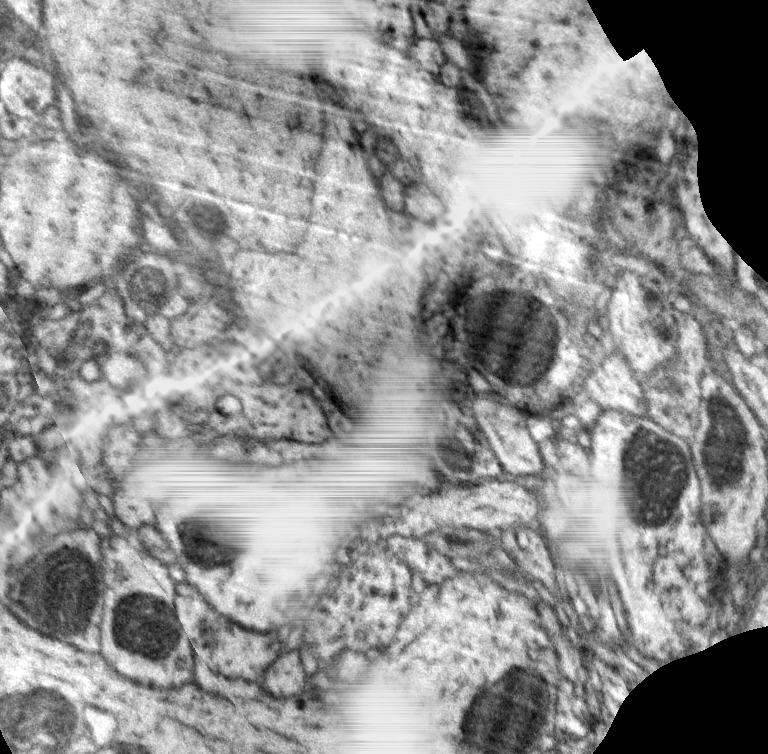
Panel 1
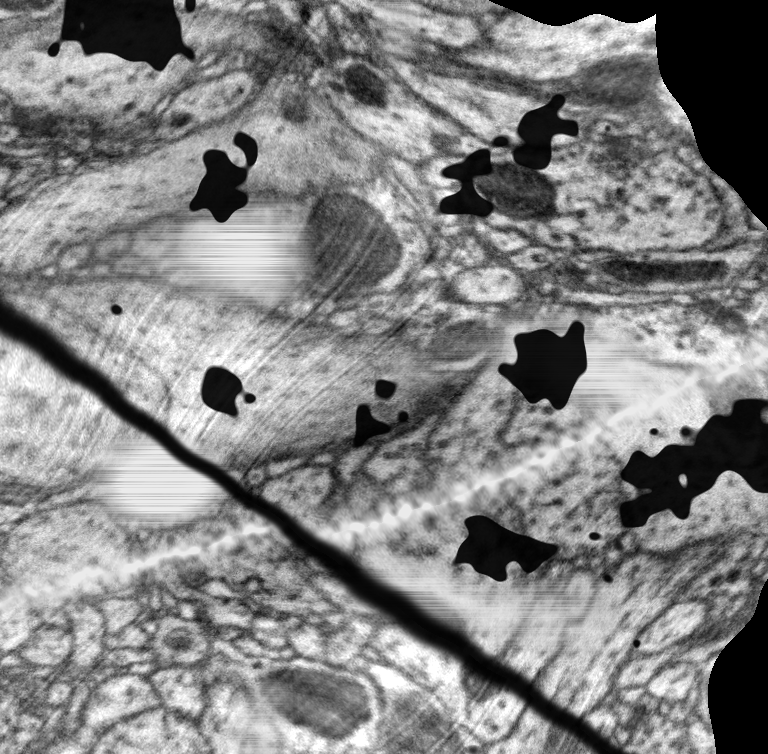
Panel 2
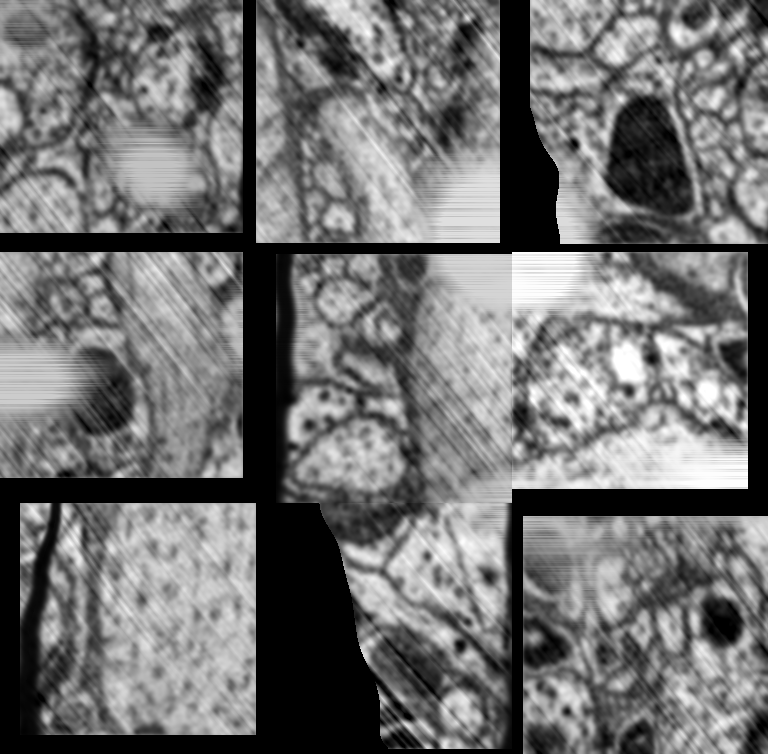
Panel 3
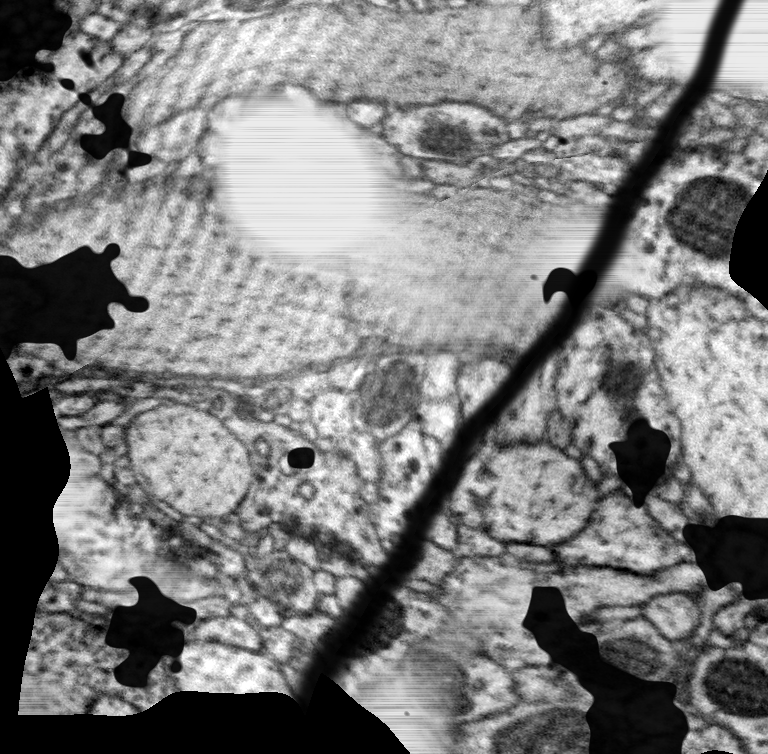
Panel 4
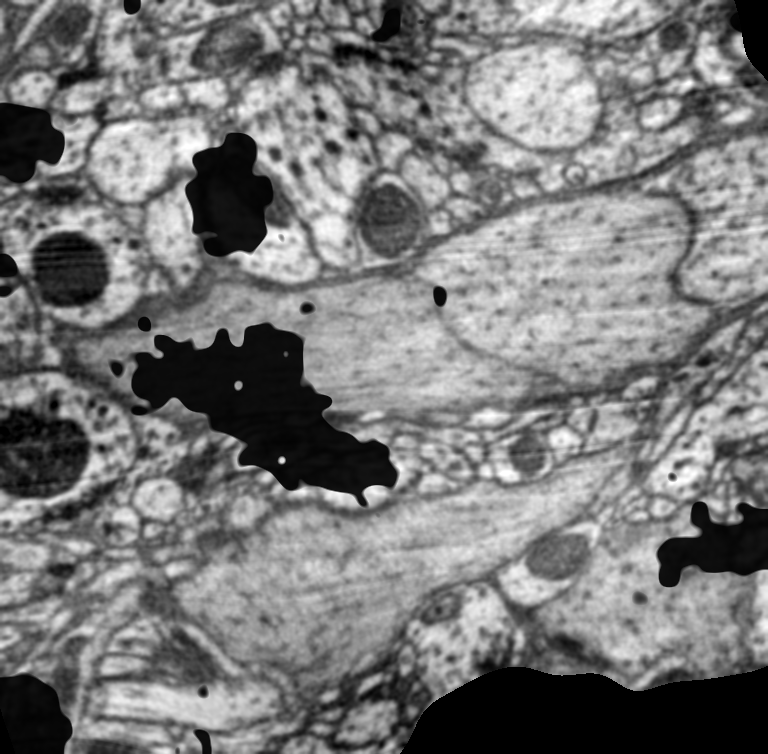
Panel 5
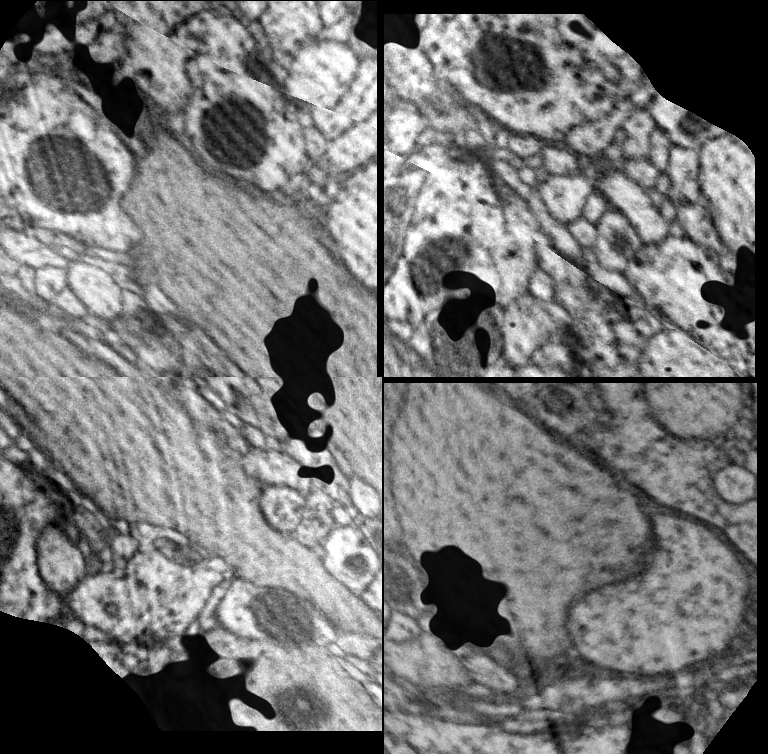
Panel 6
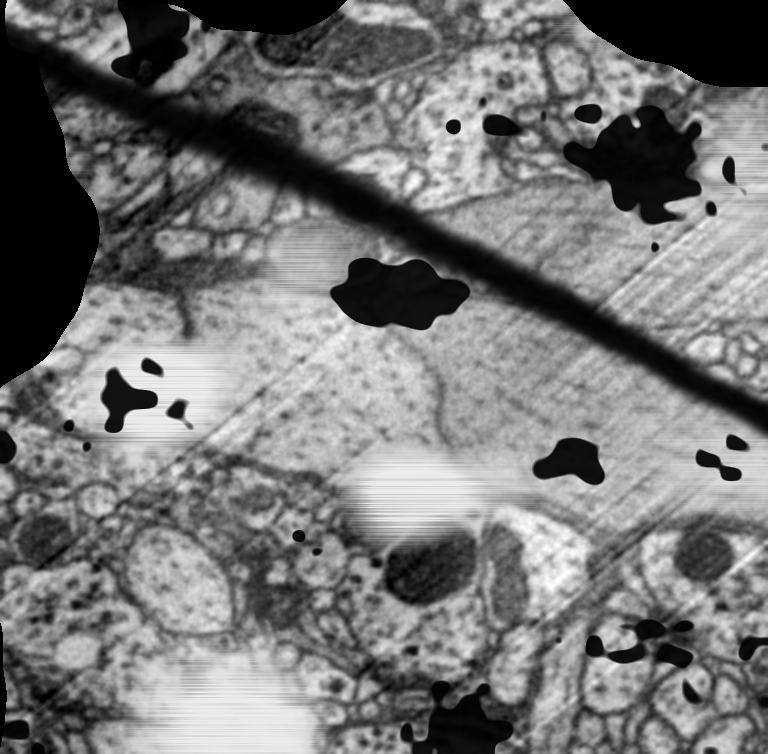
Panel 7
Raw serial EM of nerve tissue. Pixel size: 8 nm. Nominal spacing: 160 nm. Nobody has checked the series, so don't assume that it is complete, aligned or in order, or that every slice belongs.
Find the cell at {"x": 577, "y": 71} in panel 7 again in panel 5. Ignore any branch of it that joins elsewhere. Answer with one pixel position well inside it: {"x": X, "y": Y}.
{"x": 367, "y": 720}

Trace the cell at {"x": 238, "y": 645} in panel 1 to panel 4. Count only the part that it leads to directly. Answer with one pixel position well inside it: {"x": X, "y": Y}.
{"x": 623, "y": 535}

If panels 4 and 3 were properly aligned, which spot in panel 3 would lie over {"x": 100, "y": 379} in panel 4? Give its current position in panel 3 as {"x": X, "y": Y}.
{"x": 86, "y": 548}

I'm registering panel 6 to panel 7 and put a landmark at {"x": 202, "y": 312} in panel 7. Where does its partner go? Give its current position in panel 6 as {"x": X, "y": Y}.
{"x": 528, "y": 605}

